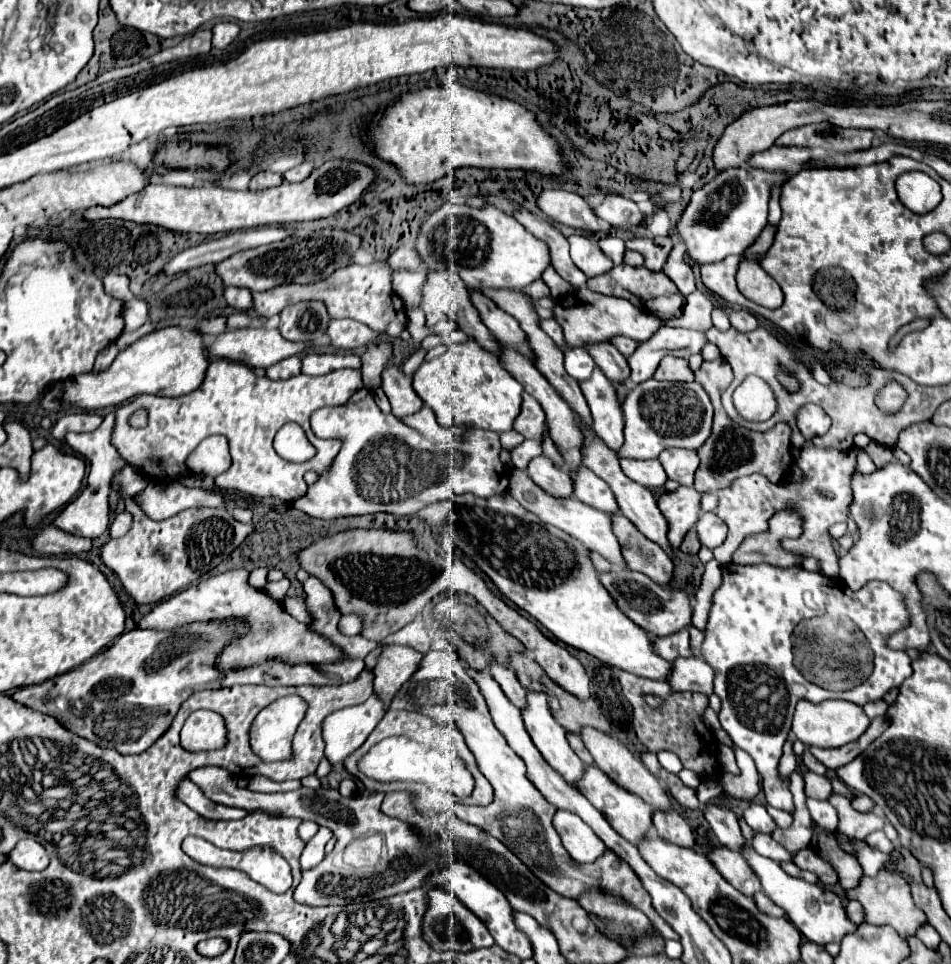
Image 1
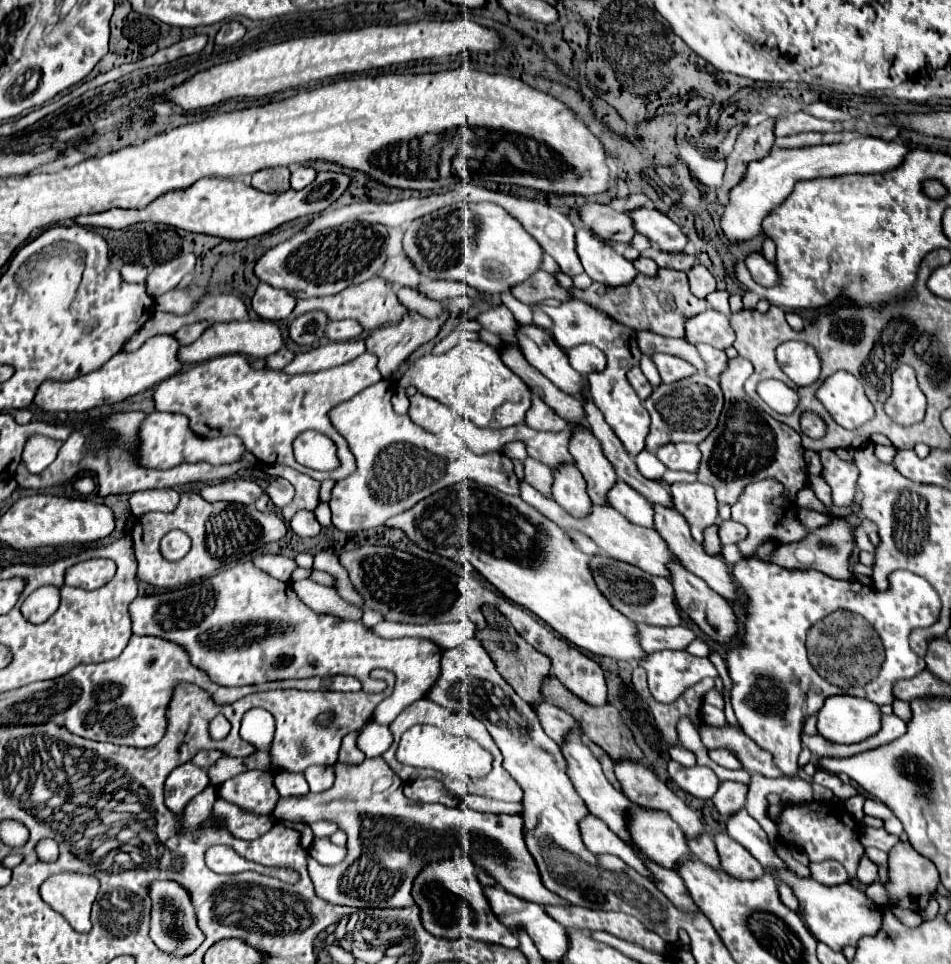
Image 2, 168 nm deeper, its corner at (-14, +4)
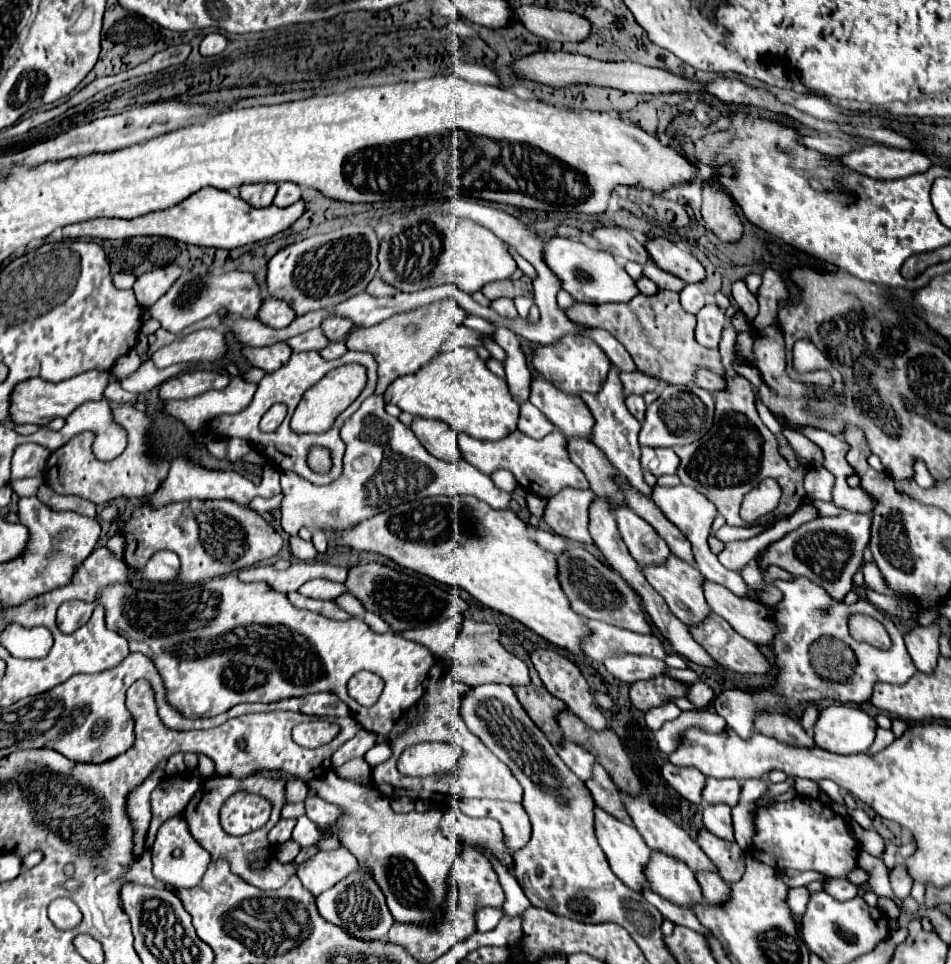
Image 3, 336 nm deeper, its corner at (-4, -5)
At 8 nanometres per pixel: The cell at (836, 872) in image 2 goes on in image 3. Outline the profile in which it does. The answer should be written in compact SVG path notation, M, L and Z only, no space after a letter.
M826 878L824 882L824 892L834 896L836 900L850 900L858 894L858 886L854 886L848 880L838 880L838 878Z

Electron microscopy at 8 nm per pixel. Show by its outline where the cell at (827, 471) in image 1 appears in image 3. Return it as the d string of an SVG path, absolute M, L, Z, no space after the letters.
M810 468L806 472L804 478L804 488L808 498L818 498L818 500L826 500L832 502L832 488L834 488L834 476L826 470L826 468Z

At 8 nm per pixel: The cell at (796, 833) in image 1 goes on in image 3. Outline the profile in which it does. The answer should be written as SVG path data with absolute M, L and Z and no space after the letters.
M799 777L795 779L795 790L799 796L812 799L817 799L821 791L817 782Z

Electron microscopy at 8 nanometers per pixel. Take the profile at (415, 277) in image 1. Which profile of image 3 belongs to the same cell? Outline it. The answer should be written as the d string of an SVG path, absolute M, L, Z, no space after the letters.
M468 314L468 316L464 318L464 324L466 324L468 328L472 328L472 330L478 330L478 332L482 332L482 334L490 334L490 332L494 332L494 328L490 326L490 322L486 322L484 318L472 316L472 314Z

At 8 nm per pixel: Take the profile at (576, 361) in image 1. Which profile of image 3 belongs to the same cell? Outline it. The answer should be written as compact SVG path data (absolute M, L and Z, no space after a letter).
M564 336L554 344L546 344L534 352L532 364L536 372L546 376L546 380L552 380L554 386L568 394L580 394L580 392L598 392L602 382L606 380L606 372L610 368L608 356L600 350L596 342L584 336Z

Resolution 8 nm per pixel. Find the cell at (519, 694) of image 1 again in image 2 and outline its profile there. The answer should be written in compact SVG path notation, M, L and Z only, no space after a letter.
M546 701L538 703L534 709L536 709L536 715L540 717L540 723L542 723L546 735L552 737L560 747L564 745L564 737L566 737L568 731L582 733L580 725L576 725L572 715L568 715L566 711L558 709L558 707L554 707L554 705L546 703Z

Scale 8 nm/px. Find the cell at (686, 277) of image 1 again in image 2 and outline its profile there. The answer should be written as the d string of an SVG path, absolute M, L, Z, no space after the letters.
M696 263L690 271L688 271L688 281L690 281L690 289L696 297L706 299L708 293L712 293L716 289L716 279L712 277L712 273L702 267L700 263Z

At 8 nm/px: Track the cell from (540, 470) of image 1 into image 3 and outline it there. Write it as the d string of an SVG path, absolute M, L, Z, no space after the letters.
M562 488L558 496L548 500L544 522L560 536L578 542L592 542L588 534L588 506L592 496L592 490Z

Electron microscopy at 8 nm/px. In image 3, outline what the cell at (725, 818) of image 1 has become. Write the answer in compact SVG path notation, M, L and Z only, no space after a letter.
M708 778L706 786L702 790L702 798L708 804L728 804L730 808L734 808L740 798L740 782Z

